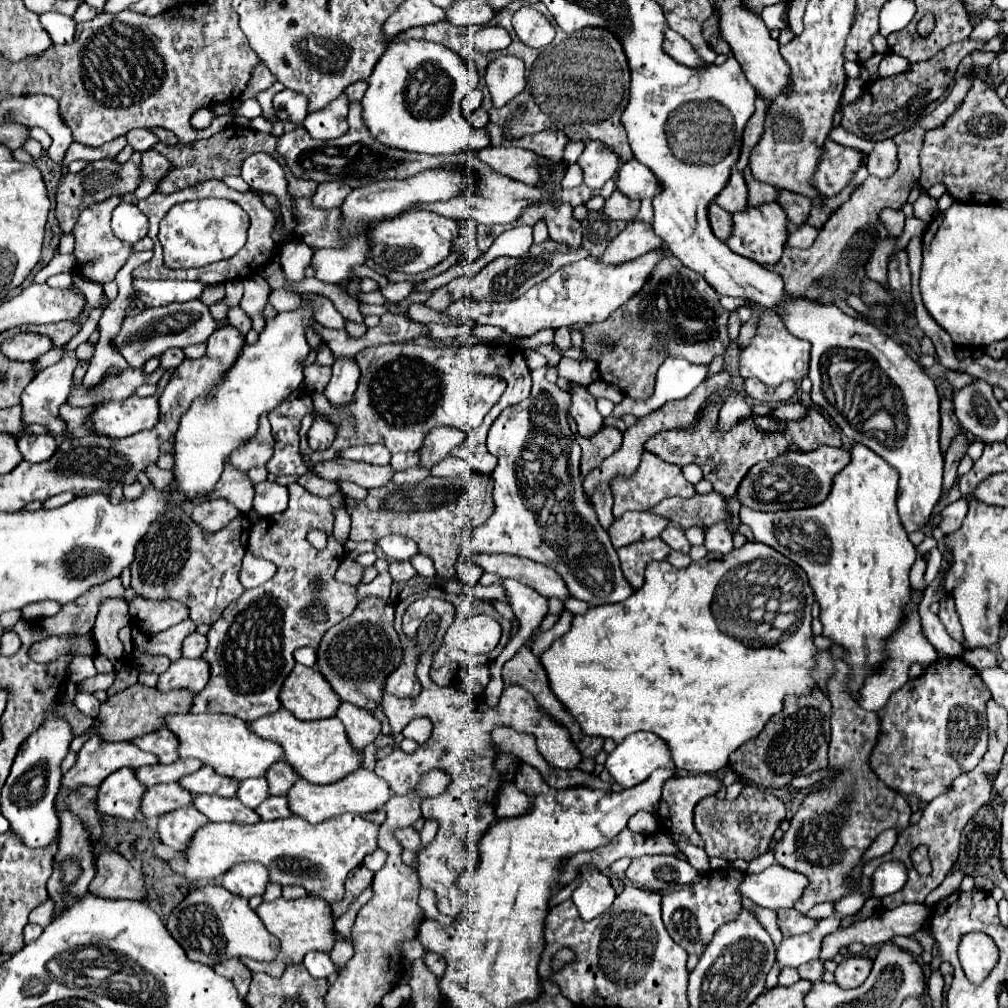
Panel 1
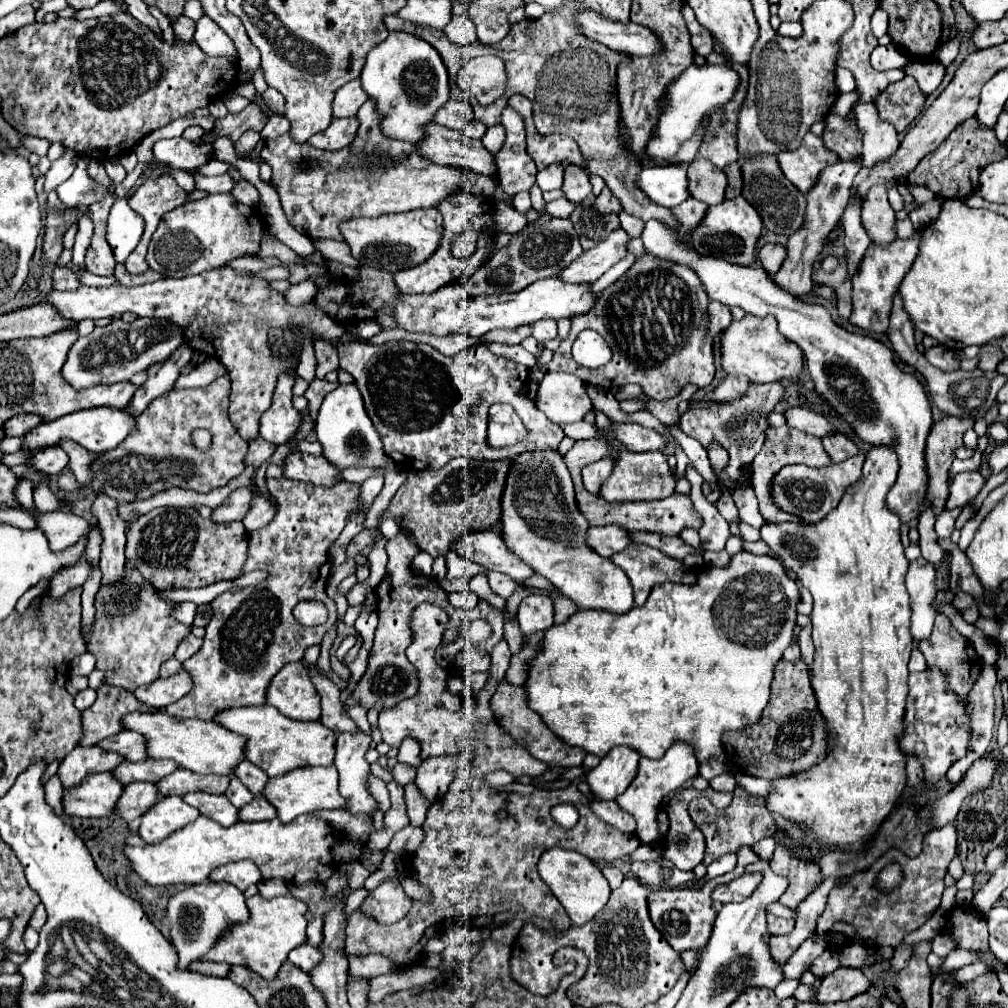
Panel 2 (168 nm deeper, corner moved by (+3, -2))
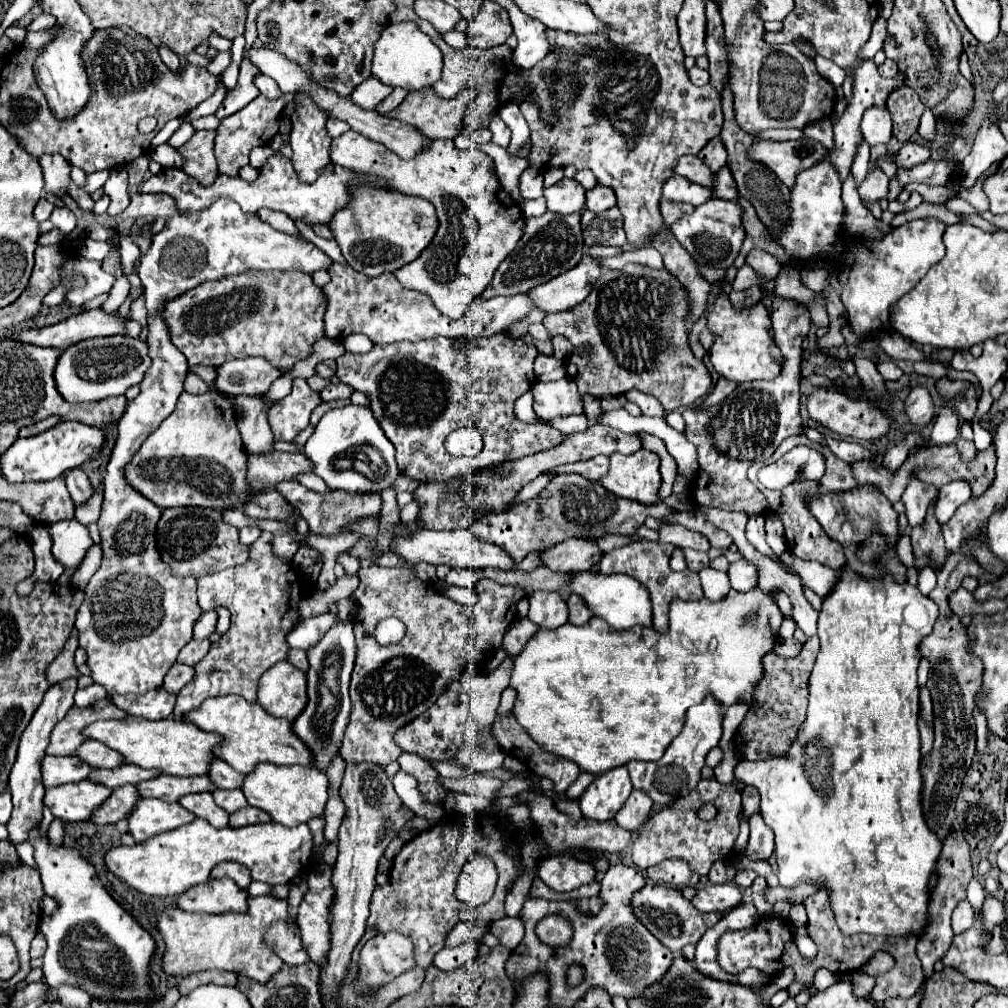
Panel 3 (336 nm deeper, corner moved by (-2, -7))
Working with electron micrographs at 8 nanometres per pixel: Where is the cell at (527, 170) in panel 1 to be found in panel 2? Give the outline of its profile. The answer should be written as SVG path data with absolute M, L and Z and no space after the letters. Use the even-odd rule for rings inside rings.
M440 124L426 126L426 138L418 144L420 154L436 164L466 168L478 174L496 174L498 166L492 152L484 148L480 140L462 136L456 130L444 128Z

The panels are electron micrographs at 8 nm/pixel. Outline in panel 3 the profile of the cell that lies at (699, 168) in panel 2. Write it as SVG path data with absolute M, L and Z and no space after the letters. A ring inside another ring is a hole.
M683 155L683 157L677 161L677 165L675 165L673 171L675 171L677 175L683 175L685 179L689 179L689 181L693 181L693 183L701 183L701 185L705 185L705 187L713 187L713 181L711 181L713 173L711 173L709 167L705 167L705 163L701 163L701 159L695 157L695 155Z

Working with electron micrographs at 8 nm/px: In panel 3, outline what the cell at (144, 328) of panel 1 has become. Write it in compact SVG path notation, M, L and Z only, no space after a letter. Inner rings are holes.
M95 337L95 339L85 339L81 343L75 343L71 347L67 347L61 353L61 359L57 361L55 367L55 383L57 383L57 391L61 391L61 397L69 403L81 403L81 401L99 401L99 399L107 399L113 395L125 395L125 391L133 385L139 385L147 367L149 367L151 359L147 355L147 343L141 339L133 339L133 337Z

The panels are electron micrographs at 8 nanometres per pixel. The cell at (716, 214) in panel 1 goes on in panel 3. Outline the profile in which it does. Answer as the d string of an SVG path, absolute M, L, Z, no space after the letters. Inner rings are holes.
M661 199L659 209L661 209L661 217L665 219L665 223L667 225L673 225L677 219L681 219L687 213L691 213L695 207L693 205L687 205L687 203L673 203L673 201Z

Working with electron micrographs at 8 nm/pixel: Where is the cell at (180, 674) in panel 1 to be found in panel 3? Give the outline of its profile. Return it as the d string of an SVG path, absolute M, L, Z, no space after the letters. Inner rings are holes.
M153 689L145 695L111 695L109 701L115 703L115 707L123 709L125 713L133 717L145 717L151 721L167 719L173 713L175 707L175 695L167 693L165 689Z

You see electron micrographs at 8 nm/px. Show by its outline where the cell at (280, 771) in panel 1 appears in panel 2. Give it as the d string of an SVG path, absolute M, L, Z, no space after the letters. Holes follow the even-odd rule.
M244 760L240 762L240 766L236 768L236 774L234 774L244 786L248 786L248 790L254 794L254 796L262 796L262 790L264 786L268 784L268 776L264 774L264 770L260 770L256 764Z

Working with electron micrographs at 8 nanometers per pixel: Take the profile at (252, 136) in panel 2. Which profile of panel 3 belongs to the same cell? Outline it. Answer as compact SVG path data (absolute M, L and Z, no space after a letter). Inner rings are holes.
M257 147L257 149L251 151L251 165L255 169L261 169L271 155L275 155L275 151L271 147Z

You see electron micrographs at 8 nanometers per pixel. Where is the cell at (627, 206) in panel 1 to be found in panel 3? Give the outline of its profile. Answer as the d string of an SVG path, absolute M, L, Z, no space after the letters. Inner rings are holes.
M597 185L593 189L587 191L587 209L589 211L595 211L595 213L601 213L601 211L607 211L609 207L613 207L617 201L615 201L615 195L613 195L613 189L605 187L605 185Z

